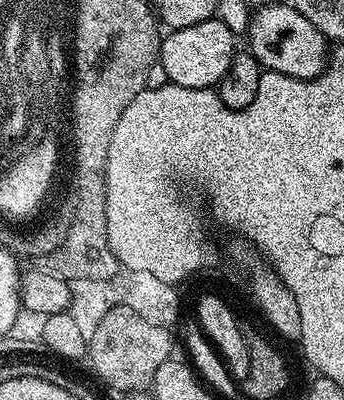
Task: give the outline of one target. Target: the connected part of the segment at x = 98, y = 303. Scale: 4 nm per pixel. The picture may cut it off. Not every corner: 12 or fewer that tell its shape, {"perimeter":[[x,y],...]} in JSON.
{"perimeter":[[149,272],[71,281],[81,325],[126,307],[166,329],[180,316],[177,285]]}

